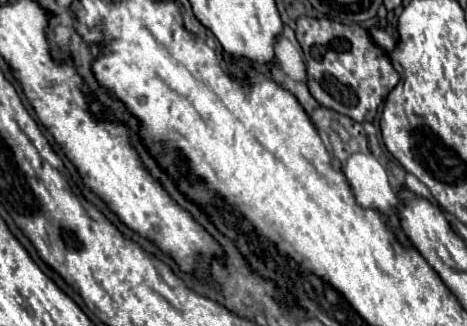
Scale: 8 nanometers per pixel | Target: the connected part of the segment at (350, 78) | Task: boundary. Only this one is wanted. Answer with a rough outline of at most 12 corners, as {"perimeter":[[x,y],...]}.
{"perimeter":[[296,21],[314,99],[372,121],[400,75],[360,25]]}

